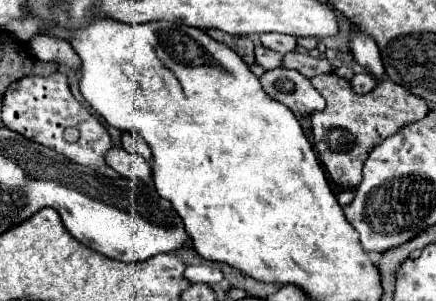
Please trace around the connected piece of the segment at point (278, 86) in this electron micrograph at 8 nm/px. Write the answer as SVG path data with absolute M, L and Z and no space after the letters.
M270 69L260 77L262 89L274 99L286 105L296 115L306 115L322 109L326 103L322 95L312 87L312 83L292 69Z

